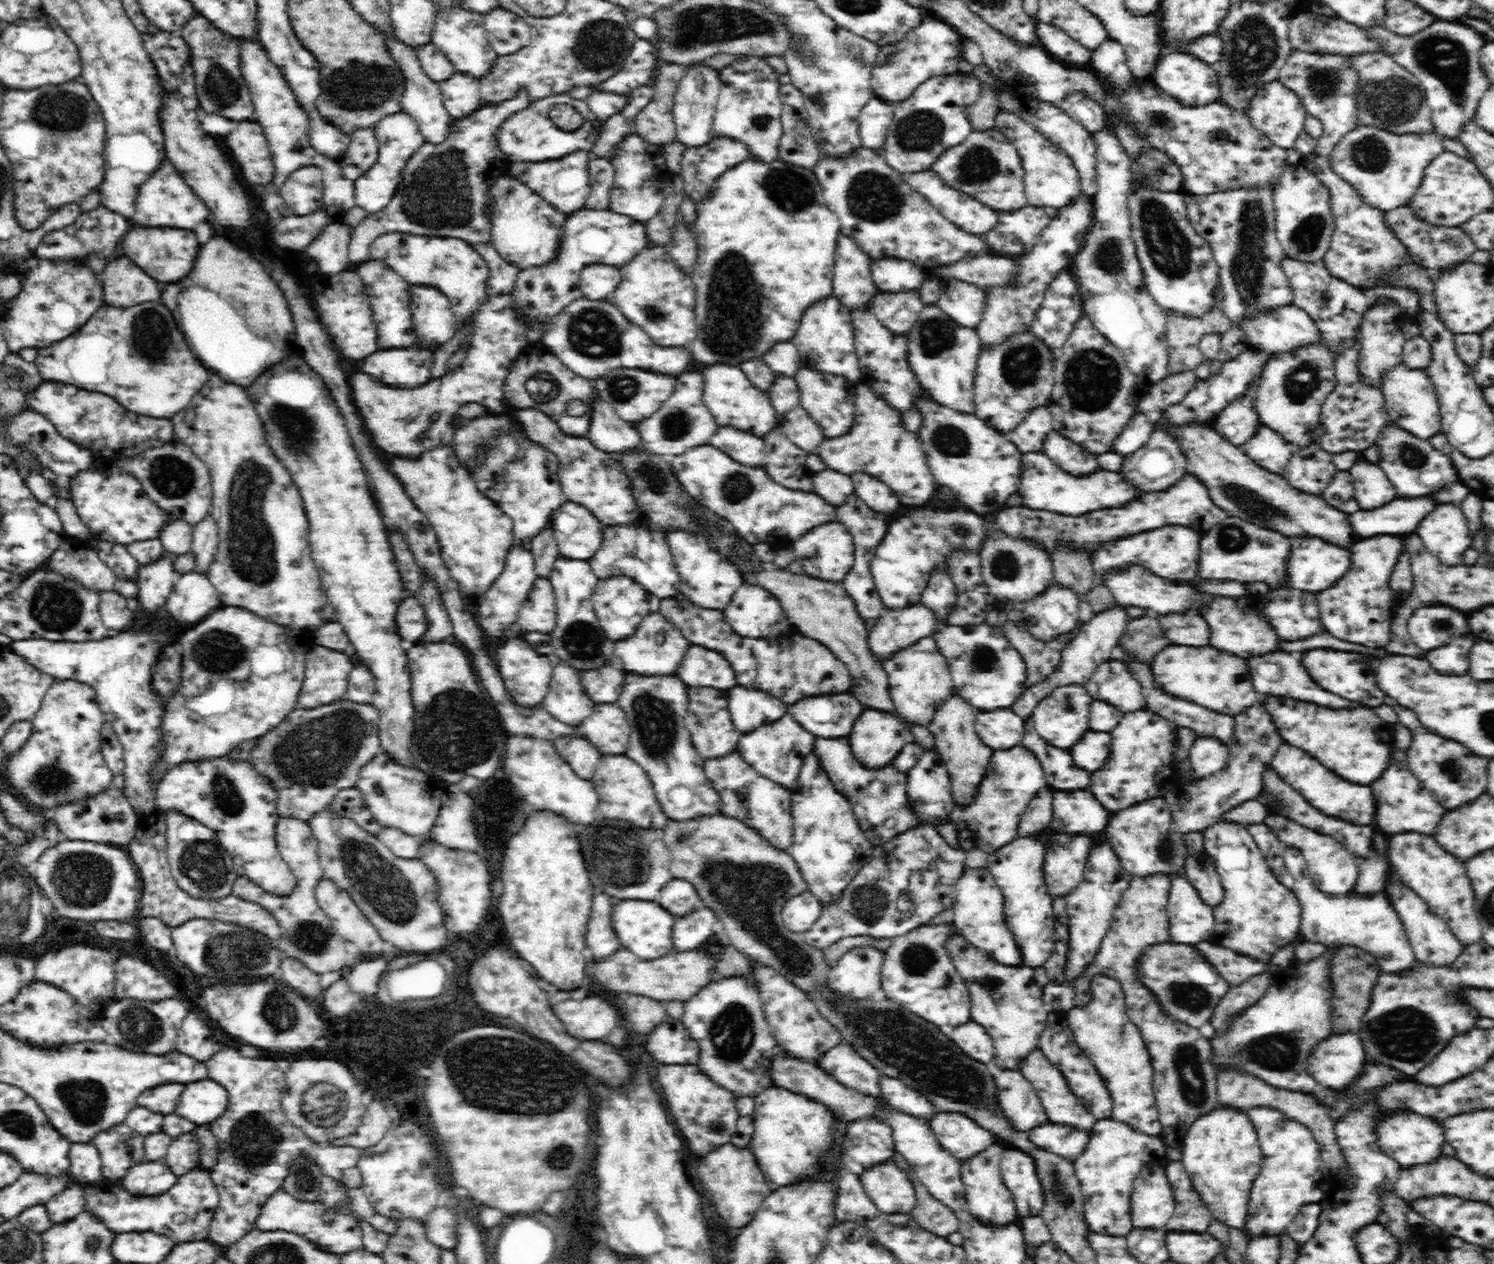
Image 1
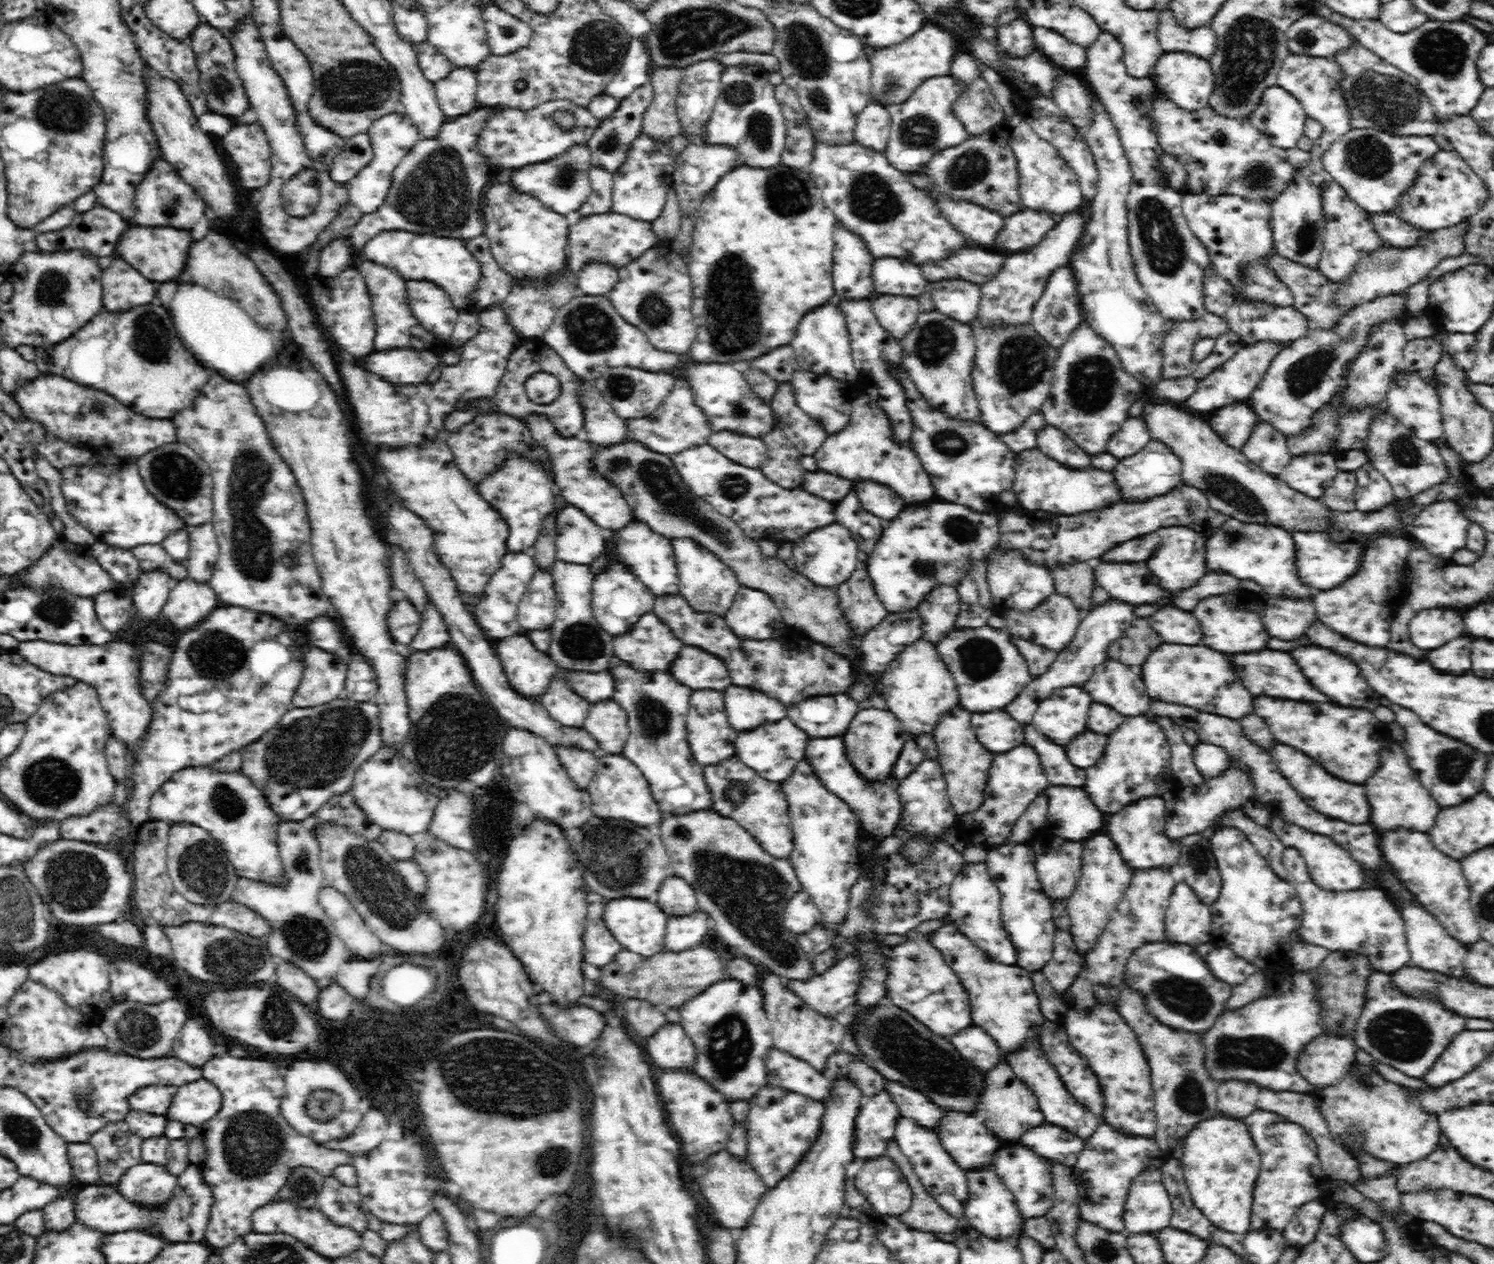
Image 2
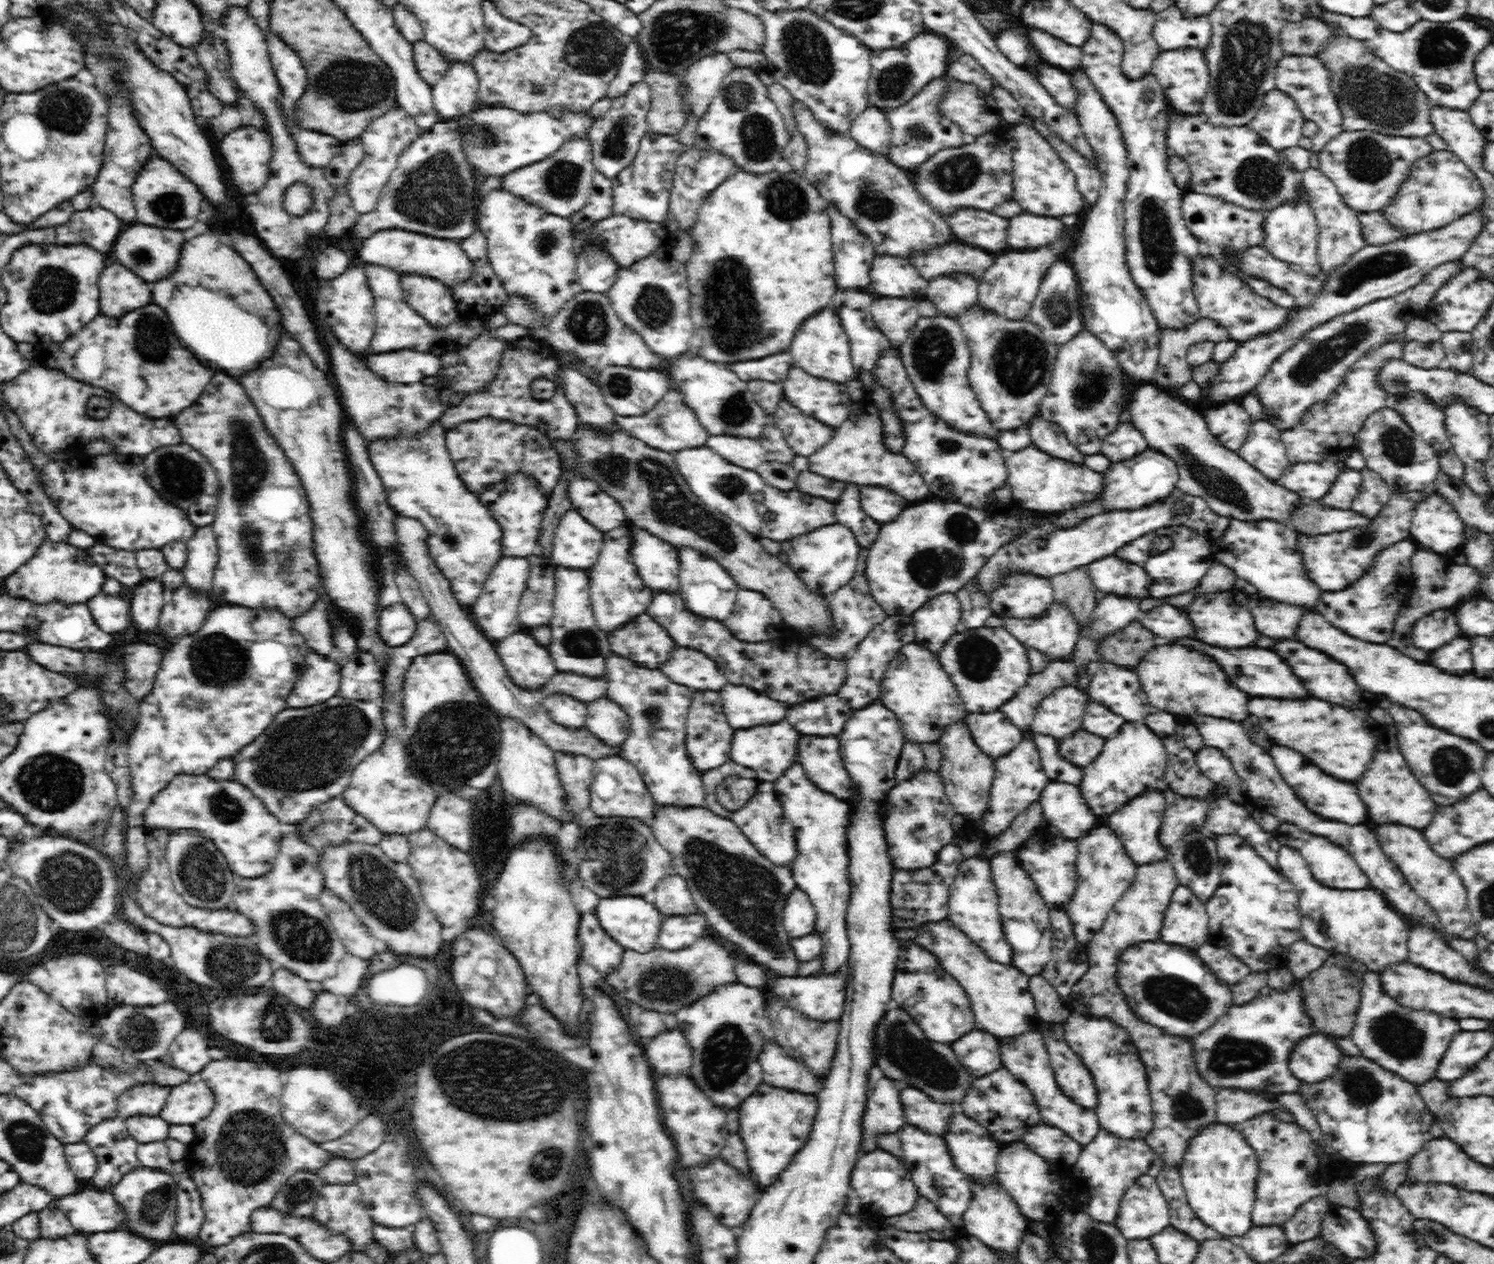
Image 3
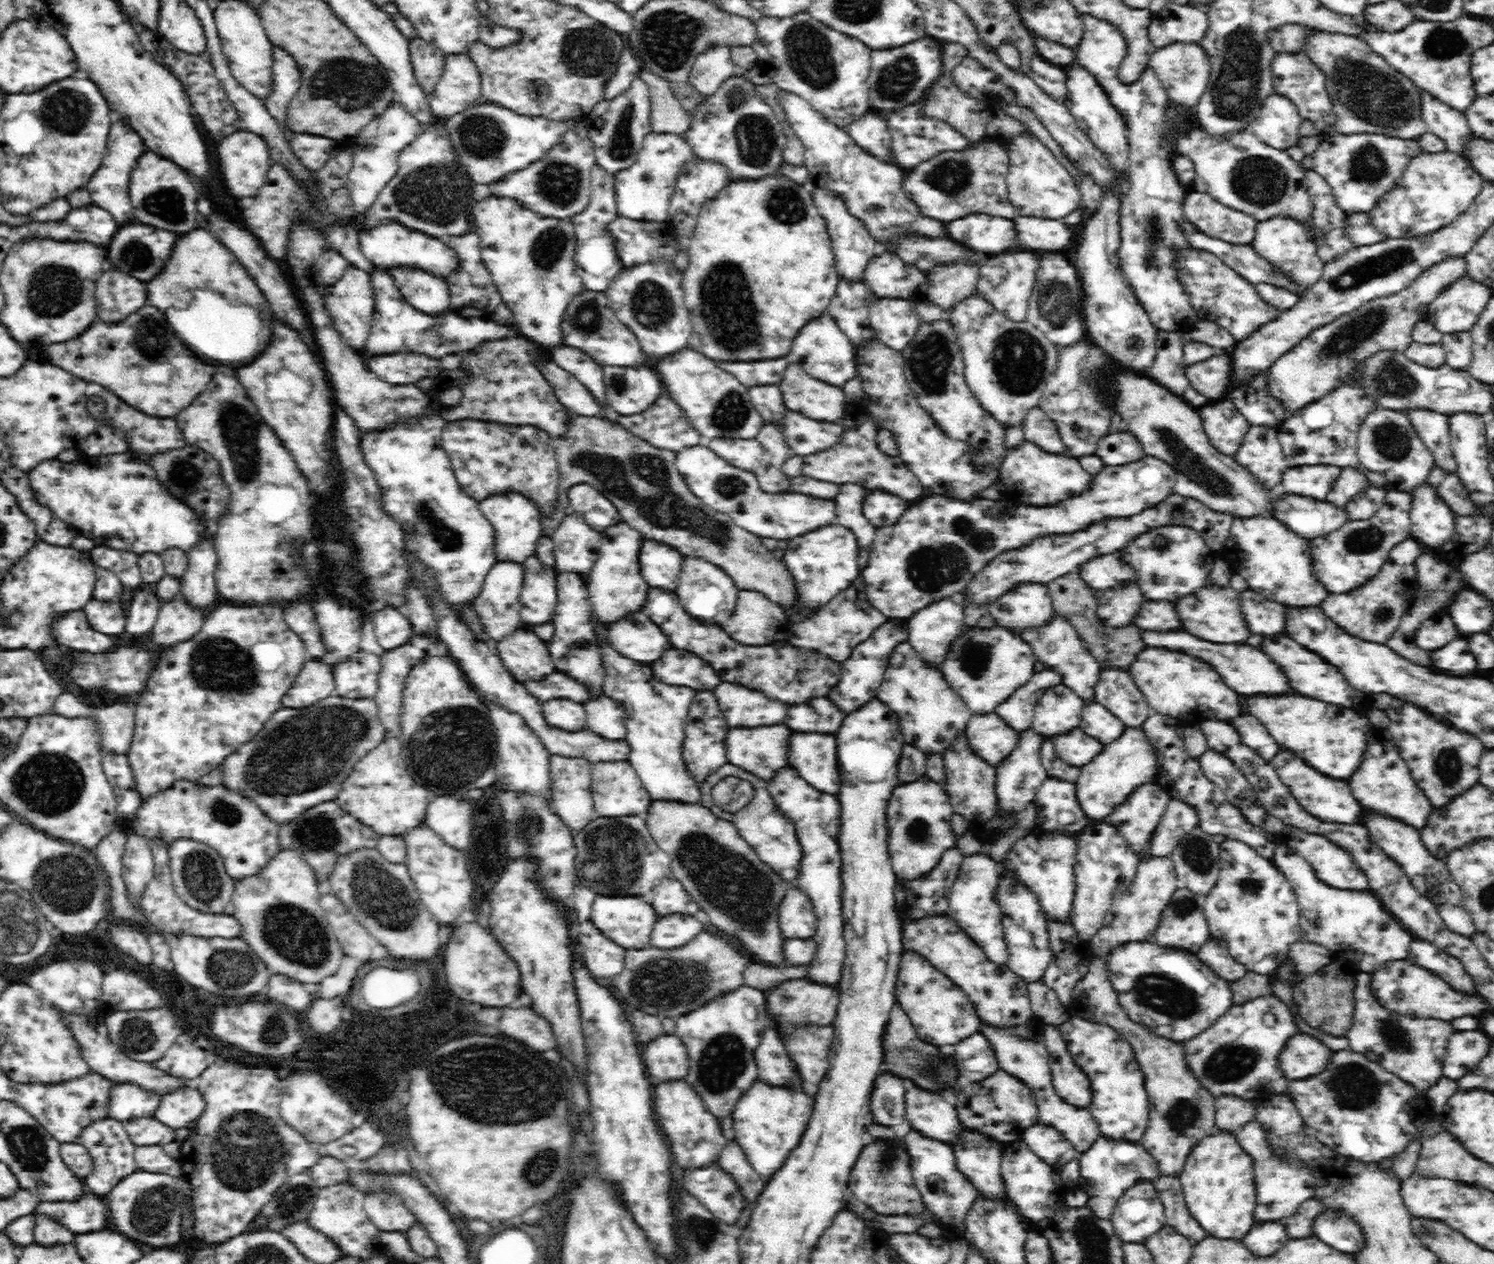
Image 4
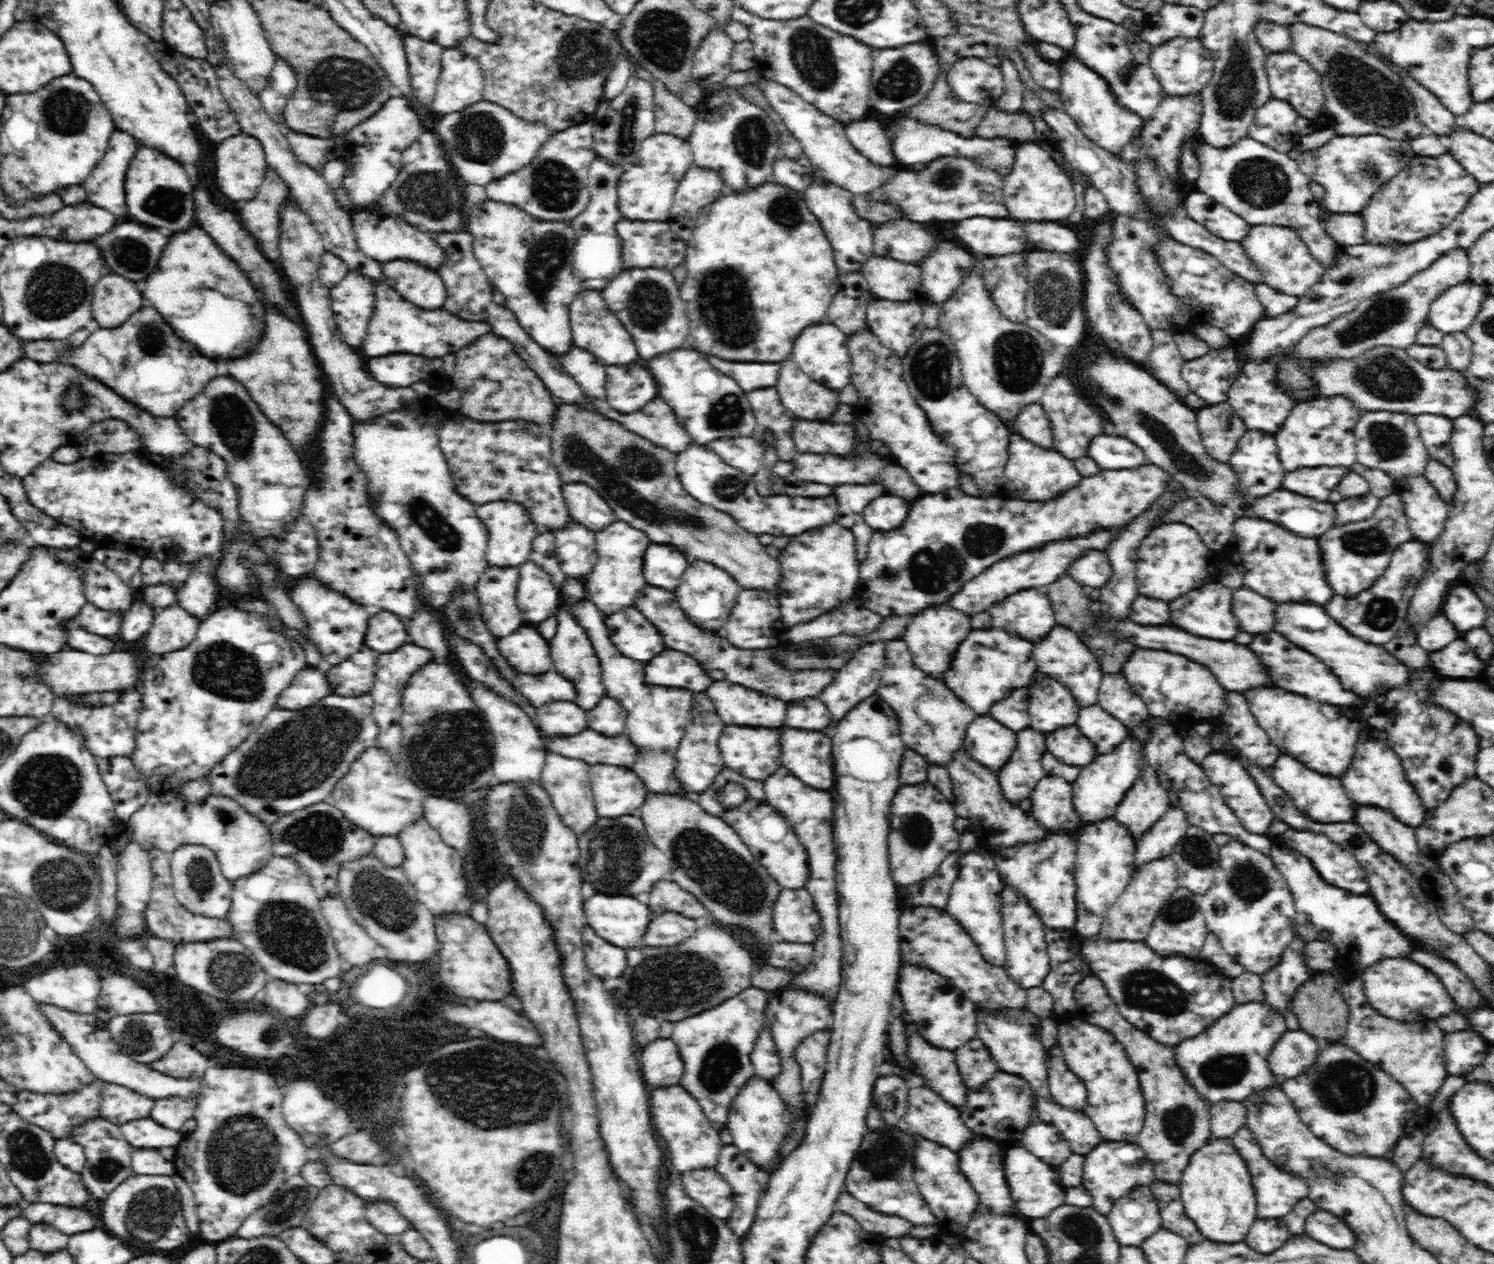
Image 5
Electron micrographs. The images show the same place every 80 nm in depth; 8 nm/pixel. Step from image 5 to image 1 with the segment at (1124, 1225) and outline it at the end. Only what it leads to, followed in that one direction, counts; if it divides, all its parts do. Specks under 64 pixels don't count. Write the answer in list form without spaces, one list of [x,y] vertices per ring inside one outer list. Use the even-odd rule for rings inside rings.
[[[1150,1162],[1136,1177],[1131,1207],[1132,1223],[1138,1228],[1165,1228],[1172,1221],[1176,1201],[1166,1168]]]

